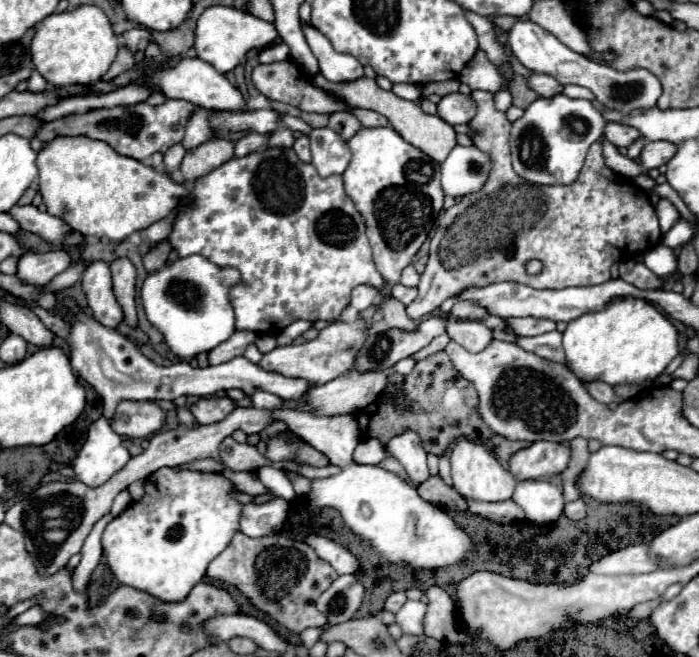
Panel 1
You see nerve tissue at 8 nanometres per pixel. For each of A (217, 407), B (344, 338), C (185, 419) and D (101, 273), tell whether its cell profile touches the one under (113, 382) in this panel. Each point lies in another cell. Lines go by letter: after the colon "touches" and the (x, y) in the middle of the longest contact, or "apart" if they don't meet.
A: touches (204, 397)
B: touches (284, 375)
C: touches (182, 395)
D: touches (98, 321)

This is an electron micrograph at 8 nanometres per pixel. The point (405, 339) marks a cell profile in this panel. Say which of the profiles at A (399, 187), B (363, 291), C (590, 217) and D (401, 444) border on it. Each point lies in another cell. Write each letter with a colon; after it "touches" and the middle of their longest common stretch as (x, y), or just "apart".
A: apart
B: apart
C: touches (427, 316)
D: apart

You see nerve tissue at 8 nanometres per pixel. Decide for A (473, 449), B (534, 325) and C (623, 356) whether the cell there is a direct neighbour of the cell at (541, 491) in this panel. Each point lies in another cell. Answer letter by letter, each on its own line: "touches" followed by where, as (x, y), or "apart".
A: touches (514, 489)
B: apart
C: apart

